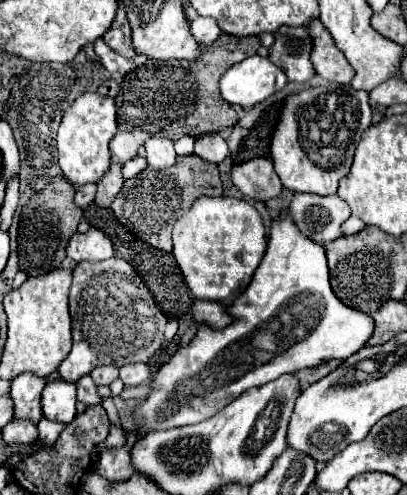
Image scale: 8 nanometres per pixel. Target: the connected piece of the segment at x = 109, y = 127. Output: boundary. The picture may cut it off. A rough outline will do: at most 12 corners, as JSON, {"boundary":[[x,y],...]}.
{"boundary":[[82,92],[58,128],[72,184],[98,182],[116,134],[112,96]]}

